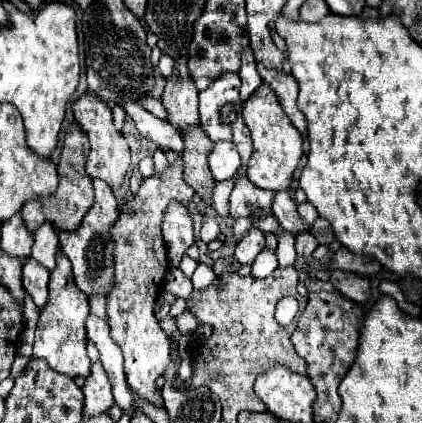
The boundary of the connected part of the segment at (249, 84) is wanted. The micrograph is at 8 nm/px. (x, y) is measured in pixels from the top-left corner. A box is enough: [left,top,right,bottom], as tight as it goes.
[239,46,261,100]

